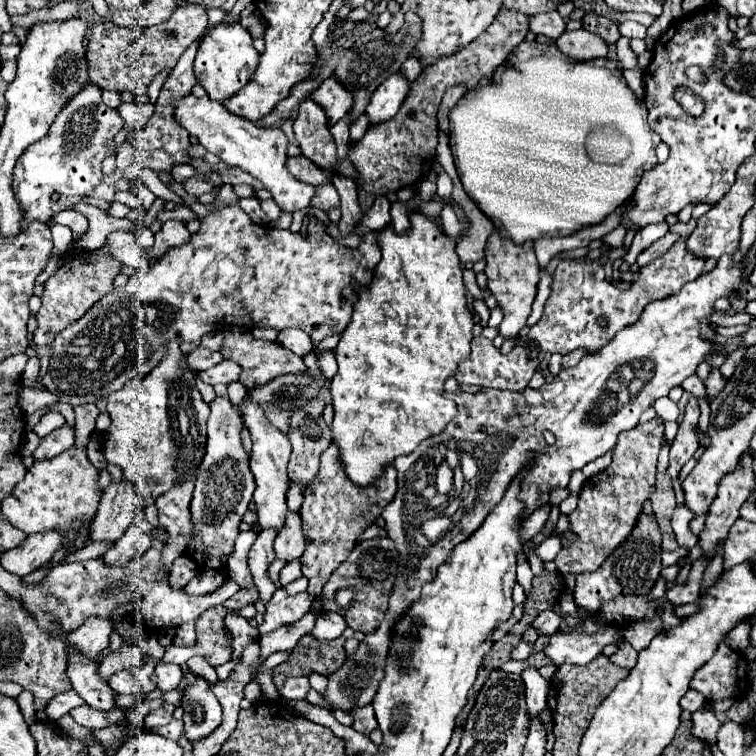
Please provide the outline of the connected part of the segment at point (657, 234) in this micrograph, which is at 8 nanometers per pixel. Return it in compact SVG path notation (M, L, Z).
M658 222L654 226L644 226L642 230L638 230L636 236L634 236L634 242L630 246L630 250L627 251L626 256L623 258L624 262L629 266L633 265L636 262L636 256L642 250L646 250L652 242L656 242L658 238L662 238L666 232L668 232L668 224L666 222Z

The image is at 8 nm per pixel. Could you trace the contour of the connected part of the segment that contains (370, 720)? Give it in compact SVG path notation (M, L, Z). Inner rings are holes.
M366 704L362 708L354 708L350 714L354 718L354 724L352 724L354 730L358 730L358 732L362 732L362 734L368 736L376 728L376 718L374 718L372 704Z

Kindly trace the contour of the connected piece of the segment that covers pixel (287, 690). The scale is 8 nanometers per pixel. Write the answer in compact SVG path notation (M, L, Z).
M306 676L288 678L284 688L280 688L280 696L288 698L288 700L304 700L308 692L310 692L310 682Z

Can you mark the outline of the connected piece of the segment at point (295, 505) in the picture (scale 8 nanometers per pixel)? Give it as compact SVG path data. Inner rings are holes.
M290 482L290 490L288 490L288 508L298 514L300 506L302 506L302 490L300 490L300 486L296 486L296 484Z

